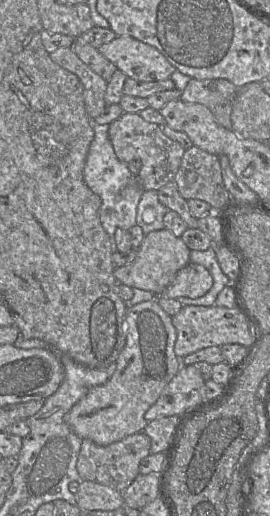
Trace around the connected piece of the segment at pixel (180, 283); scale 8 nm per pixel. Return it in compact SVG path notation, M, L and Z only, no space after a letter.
M189 262L176 273L173 281L158 296L173 299L196 298L209 291L212 284L212 275L204 266Z

